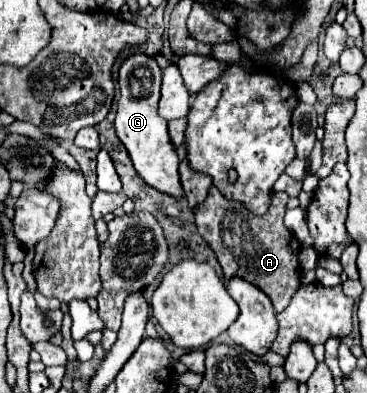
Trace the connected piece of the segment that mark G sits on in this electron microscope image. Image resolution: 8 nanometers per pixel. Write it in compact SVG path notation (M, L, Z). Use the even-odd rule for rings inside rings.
M136 54L128 58L118 74L120 82L120 100L118 100L118 112L116 112L116 134L120 142L126 146L134 168L142 176L142 180L156 188L158 192L164 192L174 198L182 198L184 190L180 184L178 174L178 154L168 134L168 122L158 116L158 100L160 100L160 80L162 70L158 62L150 56Z

